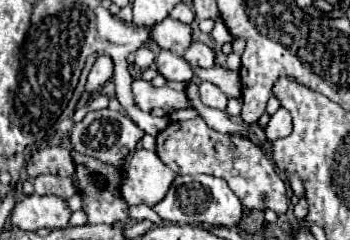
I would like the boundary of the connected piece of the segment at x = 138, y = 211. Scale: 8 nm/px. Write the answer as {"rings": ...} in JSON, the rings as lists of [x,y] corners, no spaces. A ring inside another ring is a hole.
{"rings":[[[141,204],[141,206],[131,206],[129,212],[131,212],[129,216],[131,216],[133,220],[145,220],[145,218],[147,218],[147,220],[151,220],[153,224],[161,224],[161,218],[159,218],[149,206],[145,206],[145,204]]]}

